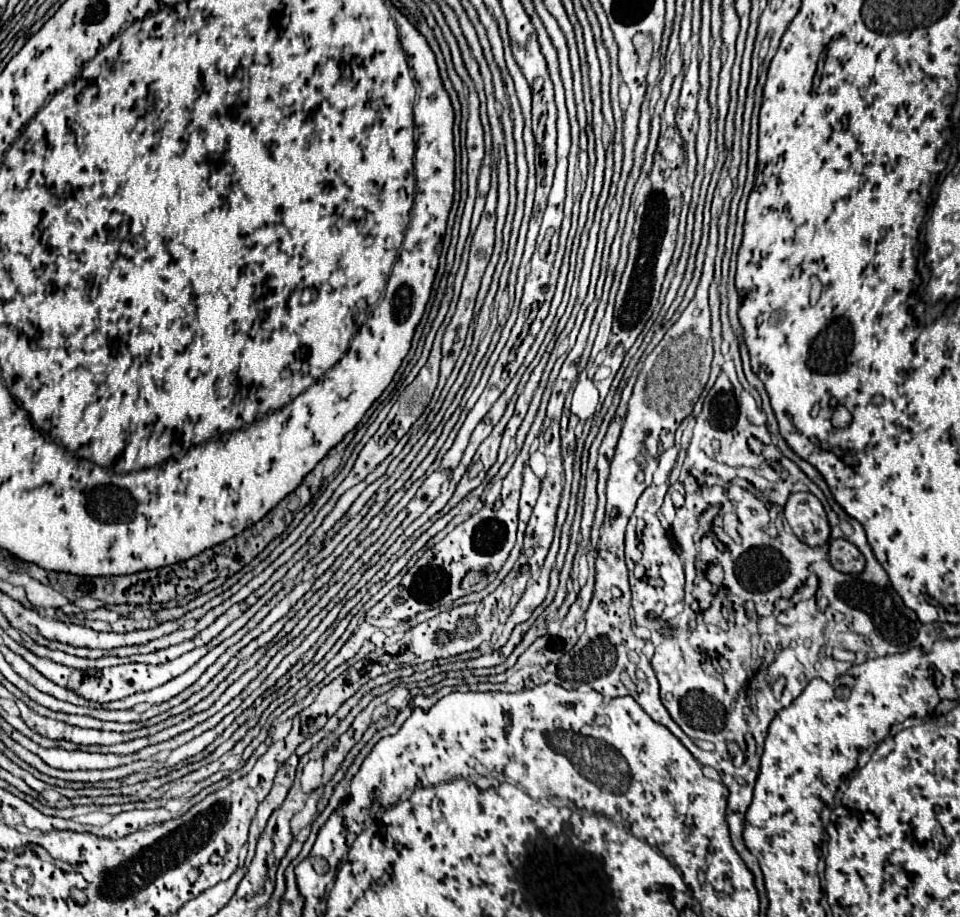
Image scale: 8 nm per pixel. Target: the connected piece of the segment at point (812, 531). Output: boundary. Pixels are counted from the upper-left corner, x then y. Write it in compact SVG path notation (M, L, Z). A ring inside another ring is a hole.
M791 493L783 507L783 515L803 543L819 547L829 541L831 527L821 501L813 493Z

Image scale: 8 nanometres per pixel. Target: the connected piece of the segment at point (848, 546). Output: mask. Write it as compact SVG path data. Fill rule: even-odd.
M847 539L829 541L829 563L841 573L861 573L865 567L861 551Z

